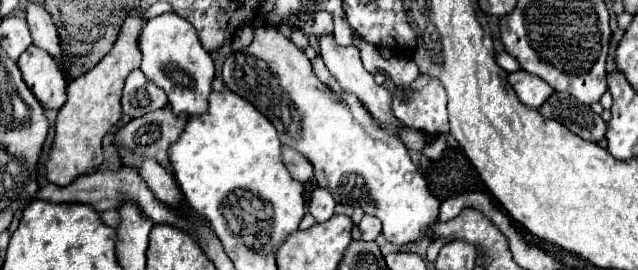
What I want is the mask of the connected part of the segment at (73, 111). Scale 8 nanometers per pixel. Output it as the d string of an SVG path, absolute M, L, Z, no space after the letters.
M127 17L119 37L115 41L115 47L99 61L97 67L93 67L89 73L77 77L67 87L67 103L59 111L55 119L55 139L51 143L49 161L45 163L45 177L47 181L67 187L73 179L91 173L103 163L103 137L111 127L115 127L121 119L121 89L125 83L125 77L139 69L141 55L139 45L135 43L139 35L139 27L145 23L143 17Z

